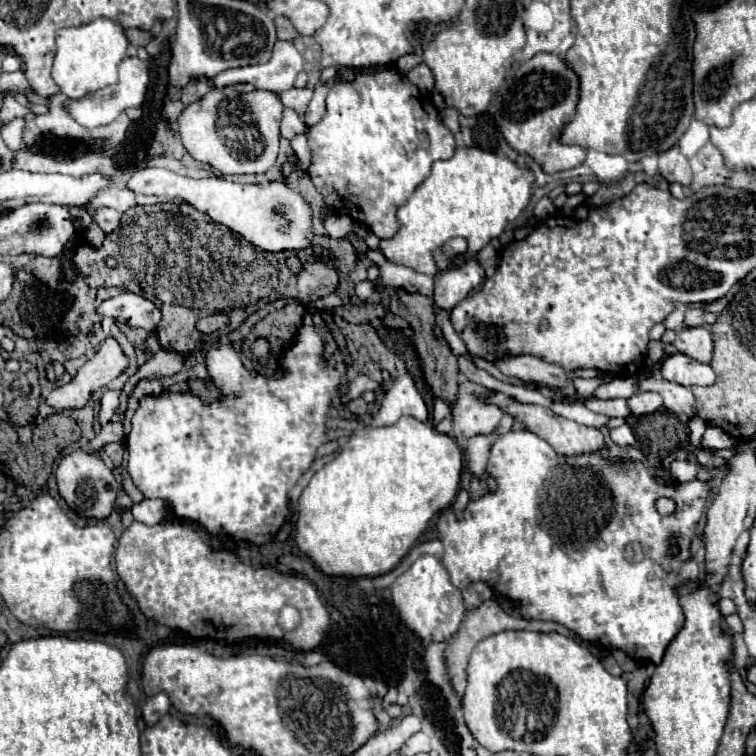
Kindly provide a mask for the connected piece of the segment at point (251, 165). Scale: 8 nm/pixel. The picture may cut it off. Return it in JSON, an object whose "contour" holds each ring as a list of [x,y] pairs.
{"contour":[[[214,88],[202,100],[186,106],[180,114],[178,126],[182,144],[196,162],[208,164],[222,176],[264,174],[278,158],[282,108],[284,106],[274,92],[254,90],[240,94],[230,88]]]}

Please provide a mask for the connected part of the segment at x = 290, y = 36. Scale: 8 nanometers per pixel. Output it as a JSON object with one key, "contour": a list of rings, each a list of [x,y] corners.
{"contour":[[[276,16],[274,22],[276,22],[276,28],[278,28],[278,38],[280,40],[294,40],[298,36],[296,28],[292,26],[292,22],[286,16]]]}

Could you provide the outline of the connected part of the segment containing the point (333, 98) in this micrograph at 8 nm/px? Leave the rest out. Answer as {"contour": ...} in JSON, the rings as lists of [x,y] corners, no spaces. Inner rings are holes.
{"contour":[[[392,68],[372,76],[360,74],[352,82],[336,82],[328,92],[324,118],[308,128],[306,136],[312,152],[308,174],[324,202],[334,212],[346,214],[358,224],[368,226],[380,240],[390,240],[398,232],[400,222],[396,212],[428,178],[432,162],[448,160],[456,150],[454,134],[442,124],[440,116],[432,116],[426,106],[422,106],[418,88],[406,78],[406,74]],[[362,184],[372,184],[372,188],[364,190]]]}

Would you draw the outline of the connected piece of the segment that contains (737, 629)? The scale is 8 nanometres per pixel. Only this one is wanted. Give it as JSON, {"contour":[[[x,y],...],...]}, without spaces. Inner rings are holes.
{"contour":[[[736,614],[722,618],[722,630],[730,638],[736,636],[736,634],[742,634],[742,622],[740,622],[740,618],[736,618]]]}

